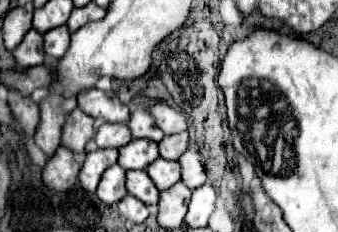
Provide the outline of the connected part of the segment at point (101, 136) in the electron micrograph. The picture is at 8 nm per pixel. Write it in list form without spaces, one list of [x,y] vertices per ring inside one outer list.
[[[102,124],[94,136],[98,148],[120,148],[132,140],[128,124]]]

